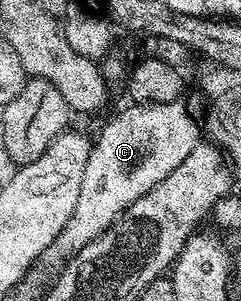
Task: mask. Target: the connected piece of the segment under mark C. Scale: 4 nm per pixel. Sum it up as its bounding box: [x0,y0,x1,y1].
[55,100,199,258]

